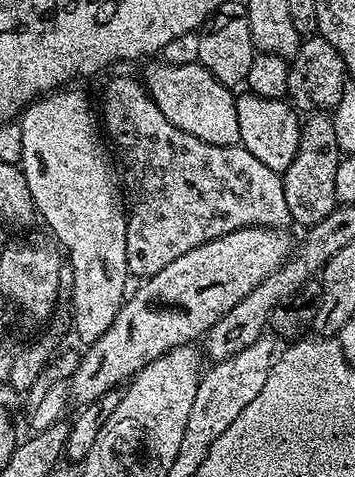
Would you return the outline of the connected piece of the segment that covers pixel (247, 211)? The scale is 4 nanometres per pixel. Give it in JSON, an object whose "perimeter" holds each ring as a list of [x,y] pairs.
{"perimeter":[[[120,75],[110,80],[104,87],[104,100],[98,103],[98,111],[102,116],[107,142],[116,146],[114,159],[119,174],[120,171],[124,174],[122,195],[128,213],[126,261],[129,276],[136,278],[137,275],[140,281],[149,279],[154,273],[162,273],[170,261],[178,261],[178,257],[190,253],[190,249],[198,249],[198,245],[206,245],[206,241],[226,237],[226,233],[234,233],[243,227],[284,229],[289,226],[290,209],[286,209],[281,172],[270,169],[270,165],[262,165],[262,161],[258,161],[258,157],[254,157],[254,153],[245,147],[210,145],[206,141],[198,141],[194,133],[178,129],[178,125],[166,121],[166,113],[158,109],[139,78]]]}

